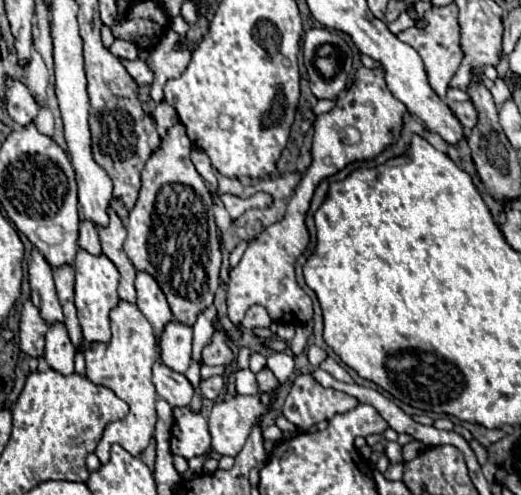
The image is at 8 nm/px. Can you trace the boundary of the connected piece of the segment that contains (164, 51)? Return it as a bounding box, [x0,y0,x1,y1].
[149,29,191,103]

